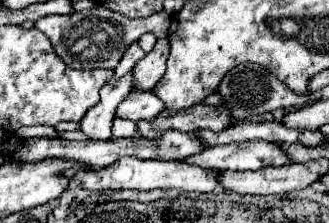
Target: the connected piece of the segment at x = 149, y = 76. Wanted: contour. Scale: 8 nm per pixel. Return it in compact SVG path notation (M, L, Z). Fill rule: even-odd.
M167 38L157 40L155 48L137 62L135 74L133 74L133 88L137 90L153 90L159 78L165 74L165 62L169 56L169 42Z

